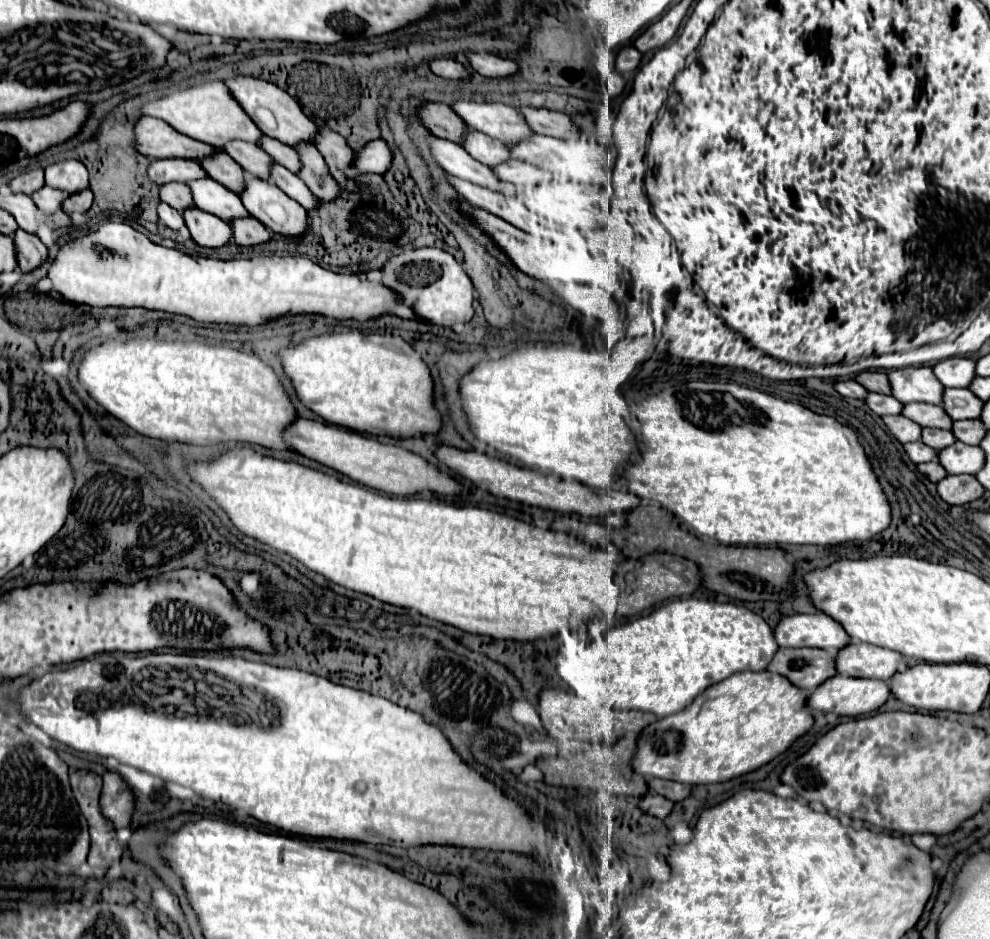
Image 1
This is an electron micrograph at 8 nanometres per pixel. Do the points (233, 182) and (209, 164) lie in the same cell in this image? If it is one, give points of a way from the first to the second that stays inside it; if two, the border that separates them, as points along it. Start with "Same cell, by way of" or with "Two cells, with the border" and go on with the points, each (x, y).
Same cell, by way of (229, 179)

